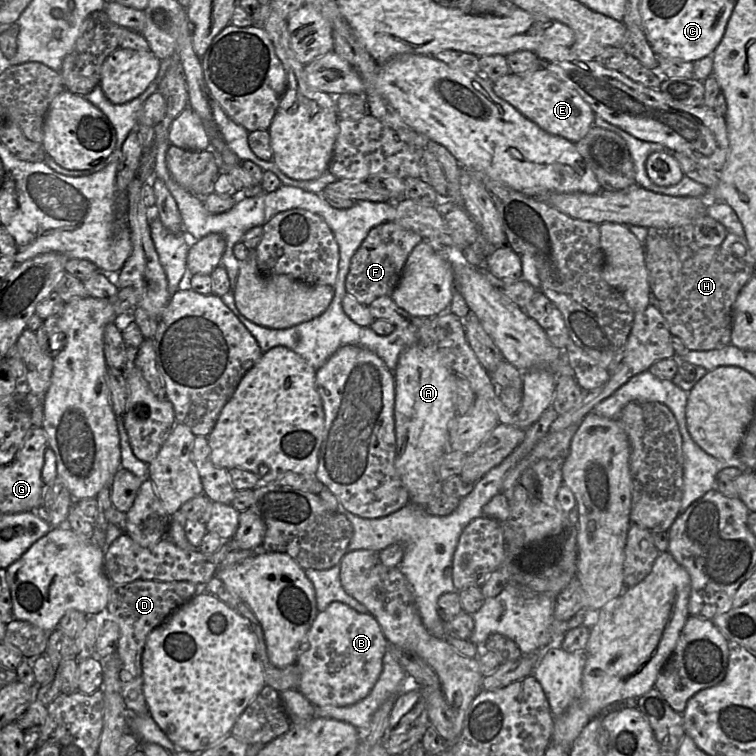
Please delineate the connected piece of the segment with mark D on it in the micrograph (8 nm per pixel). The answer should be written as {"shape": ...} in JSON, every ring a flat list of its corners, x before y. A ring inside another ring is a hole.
{"shape":[[135,580,127,584,112,584,109,602,107,605,110,619,116,622,120,629,120,638,116,653,121,660,120,671,121,690,126,708,137,715,145,715,149,712,143,692,142,655,148,635,184,603,189,601,204,585,196,585,187,581,160,582,150,580]]}

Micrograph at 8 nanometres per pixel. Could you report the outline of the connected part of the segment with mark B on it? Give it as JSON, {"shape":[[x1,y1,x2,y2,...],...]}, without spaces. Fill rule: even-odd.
{"shape":[[331,602,327,607,318,611,306,639,300,646,295,664,300,670,300,691,315,707,349,706,365,698,382,671,382,660,388,641,380,625,369,613,359,613,342,602]]}

